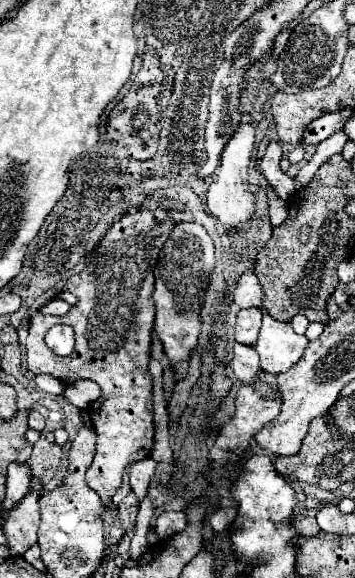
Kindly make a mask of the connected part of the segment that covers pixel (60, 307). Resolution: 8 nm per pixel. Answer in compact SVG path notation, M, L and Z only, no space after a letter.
M53 299L53 301L49 301L47 305L43 305L39 311L43 313L43 315L65 315L67 311L69 311L69 303L65 303L65 301L61 301L61 299Z

